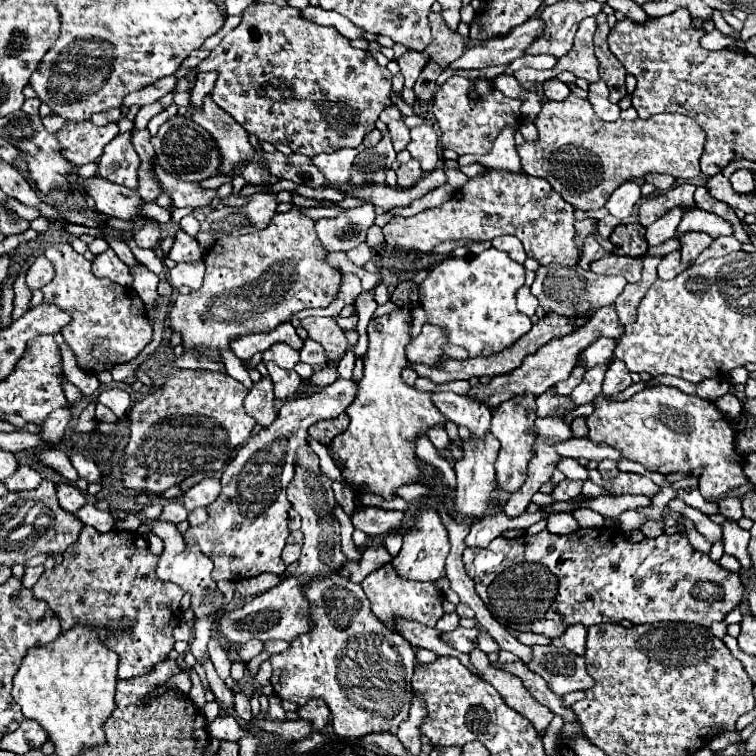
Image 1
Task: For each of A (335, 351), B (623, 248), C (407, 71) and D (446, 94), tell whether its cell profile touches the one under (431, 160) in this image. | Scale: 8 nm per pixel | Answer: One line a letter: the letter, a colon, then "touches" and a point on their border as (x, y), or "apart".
A: apart
B: apart
C: apart
D: touches (438, 137)

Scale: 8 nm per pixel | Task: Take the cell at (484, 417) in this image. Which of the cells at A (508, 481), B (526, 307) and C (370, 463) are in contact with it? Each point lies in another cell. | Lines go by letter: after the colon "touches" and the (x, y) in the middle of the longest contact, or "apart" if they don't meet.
A: touches (490, 419)
B: apart
C: touches (438, 409)

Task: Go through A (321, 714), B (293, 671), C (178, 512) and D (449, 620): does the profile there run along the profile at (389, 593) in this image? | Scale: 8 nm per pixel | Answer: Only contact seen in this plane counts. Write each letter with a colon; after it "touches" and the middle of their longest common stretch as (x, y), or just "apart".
A: apart
B: touches (374, 614)
C: apart
D: touches (438, 620)

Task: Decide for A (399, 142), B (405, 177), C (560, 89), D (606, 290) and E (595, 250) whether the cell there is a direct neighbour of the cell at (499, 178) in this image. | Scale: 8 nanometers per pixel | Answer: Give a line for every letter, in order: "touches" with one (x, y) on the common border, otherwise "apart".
A: apart
B: apart
C: apart
D: touches (559, 265)
E: touches (579, 256)

